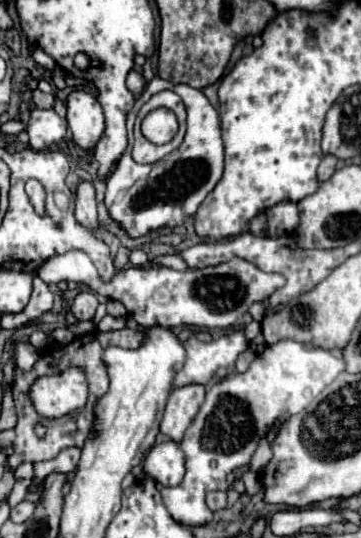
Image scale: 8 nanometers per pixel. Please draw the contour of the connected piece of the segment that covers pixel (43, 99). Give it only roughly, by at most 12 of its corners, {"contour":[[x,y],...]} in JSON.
{"contour":[[33,89],[33,103],[39,109],[53,107],[53,95]]}

